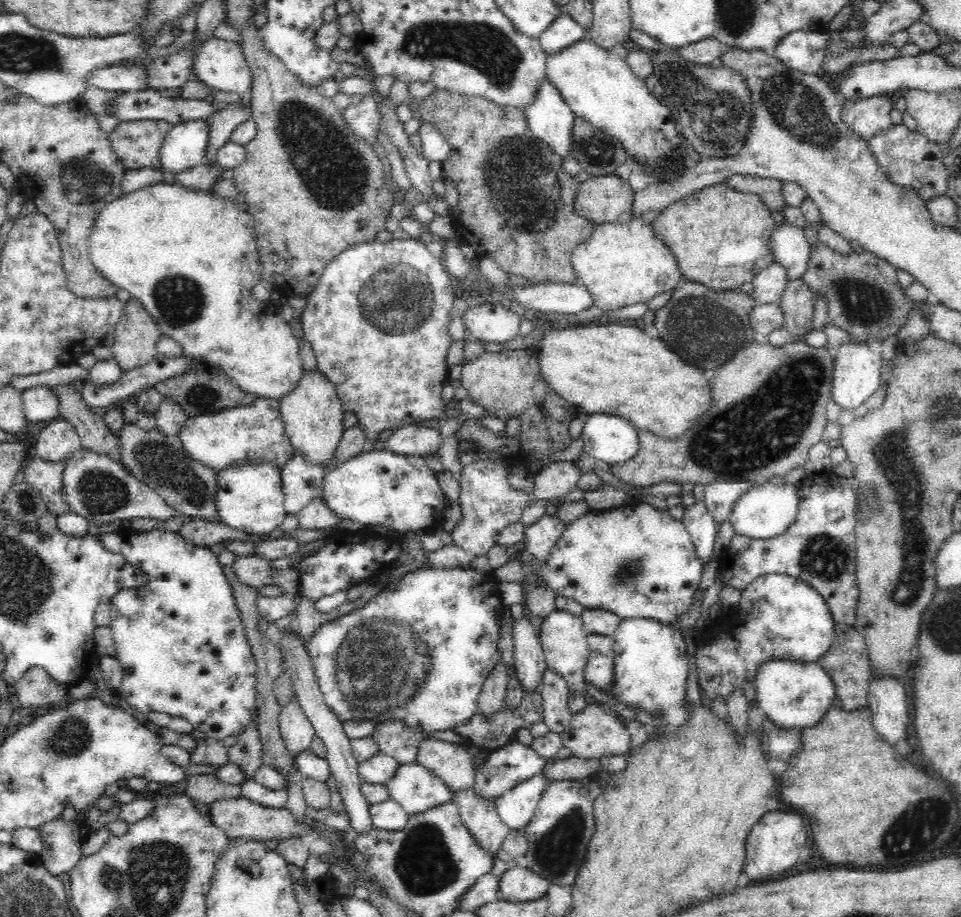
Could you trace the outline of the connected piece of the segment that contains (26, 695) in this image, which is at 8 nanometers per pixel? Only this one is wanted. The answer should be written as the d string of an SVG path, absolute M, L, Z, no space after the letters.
M42 668L31 669L15 687L16 696L24 707L60 704L68 696L67 687L55 682Z

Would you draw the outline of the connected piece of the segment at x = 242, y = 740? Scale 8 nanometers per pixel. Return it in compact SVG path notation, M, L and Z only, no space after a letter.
M250 722L237 736L236 744L227 750L230 762L238 765L240 771L244 771L246 780L252 779L263 764L262 745L259 737L257 722Z

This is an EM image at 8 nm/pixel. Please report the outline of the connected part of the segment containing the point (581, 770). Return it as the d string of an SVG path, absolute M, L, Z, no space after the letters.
M574 755L567 759L554 758L547 760L542 773L544 773L548 782L557 780L580 780L596 775L596 772L601 768L600 763L598 760L580 760L580 758Z

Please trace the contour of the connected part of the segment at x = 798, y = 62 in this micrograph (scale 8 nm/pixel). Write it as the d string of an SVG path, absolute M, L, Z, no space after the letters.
M789 32L778 41L773 54L788 68L808 75L821 74L829 40L829 32Z

